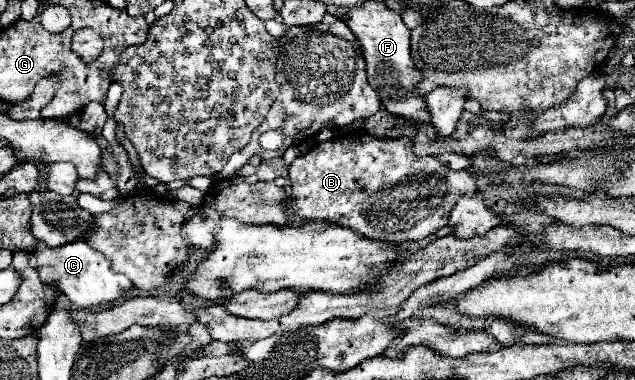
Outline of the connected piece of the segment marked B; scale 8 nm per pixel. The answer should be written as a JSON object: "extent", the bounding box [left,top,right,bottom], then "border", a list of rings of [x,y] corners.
{"extent":[289,134,477,244],"border":[[[369,134],[339,136],[295,158],[289,170],[291,212],[309,220],[337,222],[369,240],[391,244],[419,240],[443,228],[457,198],[477,190],[467,170],[451,170],[437,156],[415,156],[407,136],[395,140]]]}

